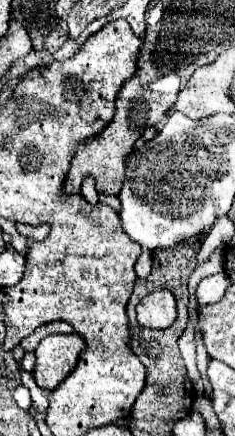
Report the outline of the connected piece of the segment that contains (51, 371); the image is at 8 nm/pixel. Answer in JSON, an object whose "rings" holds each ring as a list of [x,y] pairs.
{"rings":[[[52,334],[36,348],[34,380],[44,390],[54,390],[74,368],[86,342],[78,334]]]}

